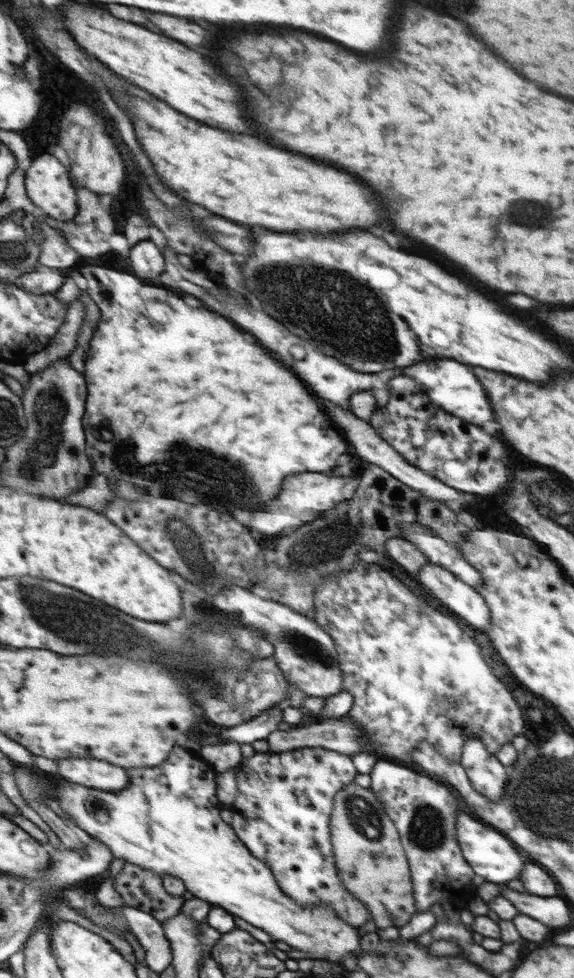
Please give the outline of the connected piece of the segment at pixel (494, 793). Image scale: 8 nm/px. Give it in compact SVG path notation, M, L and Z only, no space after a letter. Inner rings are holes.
M470 737L462 752L461 765L478 793L488 799L502 799L506 791L508 772L478 737Z

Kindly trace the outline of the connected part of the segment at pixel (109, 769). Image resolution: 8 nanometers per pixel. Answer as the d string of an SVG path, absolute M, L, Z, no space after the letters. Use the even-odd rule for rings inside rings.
M66 758L58 765L61 778L106 792L126 790L132 782L129 769L98 758Z

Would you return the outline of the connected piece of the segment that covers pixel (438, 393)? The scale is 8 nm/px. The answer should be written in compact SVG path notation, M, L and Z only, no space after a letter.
M442 360L440 364L438 362L418 362L412 367L403 368L400 374L412 377L418 385L422 386L430 400L450 414L466 419L466 422L482 426L484 422L494 420L494 412L492 412L484 386L478 382L472 370L464 366L462 362L454 362L454 360Z

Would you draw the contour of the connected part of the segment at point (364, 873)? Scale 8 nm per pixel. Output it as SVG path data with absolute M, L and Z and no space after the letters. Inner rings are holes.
M354 781L354 784L348 785L338 793L337 806L333 811L332 832L334 848L338 854L338 870L342 870L342 880L346 882L346 886L350 886L350 890L360 892L360 894L356 894L360 902L364 902L370 911L374 910L376 926L401 928L408 924L412 915L418 912L419 908L413 890L412 869L404 853L399 833L387 815L382 801L376 798L372 789L362 788Z

